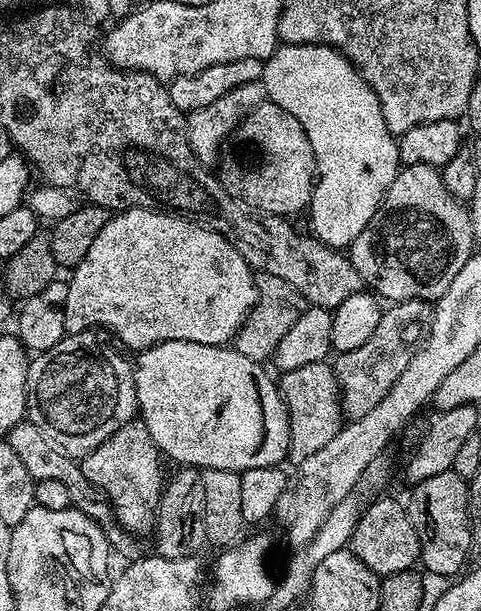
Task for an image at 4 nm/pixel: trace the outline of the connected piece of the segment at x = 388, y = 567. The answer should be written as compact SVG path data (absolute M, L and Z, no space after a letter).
M391 497L373 501L364 508L361 519L353 531L349 542L351 552L380 578L393 575L397 571L415 569L420 564L419 540L417 531L413 531L411 515L406 504L402 500L394 501Z

